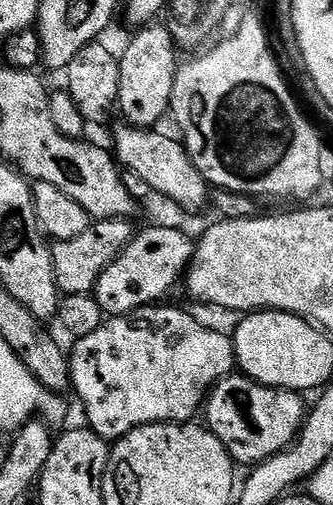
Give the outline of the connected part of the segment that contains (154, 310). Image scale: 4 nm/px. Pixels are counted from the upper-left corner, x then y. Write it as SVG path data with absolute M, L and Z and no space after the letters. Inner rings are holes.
M151 305L142 308L137 313L110 317L103 322L96 333L88 333L88 337L77 340L73 345L74 352L69 352L70 360L70 382L73 394L78 394L82 398L82 407L86 410L86 419L89 430L95 431L101 439L107 441L117 441L128 433L132 433L138 427L146 427L149 423L188 423L195 418L194 414L203 410L204 404L209 396L210 390L216 384L225 379L227 375L235 370L236 360L234 358L234 341L229 334L221 335L218 331L213 331L210 327L201 327L192 316L186 311L181 311L178 307L162 307L166 305Z

